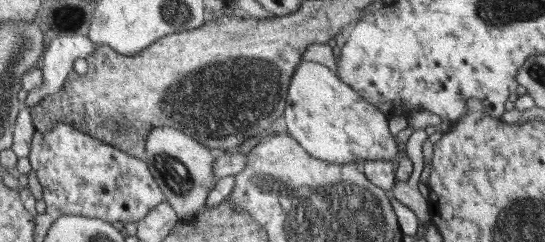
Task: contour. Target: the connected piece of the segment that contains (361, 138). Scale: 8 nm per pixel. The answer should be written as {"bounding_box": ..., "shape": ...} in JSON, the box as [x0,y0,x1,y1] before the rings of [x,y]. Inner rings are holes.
{"bounding_box":[283,60,399,164],"shape":[[[302,60],[292,76],[283,114],[283,132],[295,137],[313,157],[335,164],[363,164],[367,160],[389,160],[399,154],[381,114],[364,96],[345,84],[331,69]]]}

